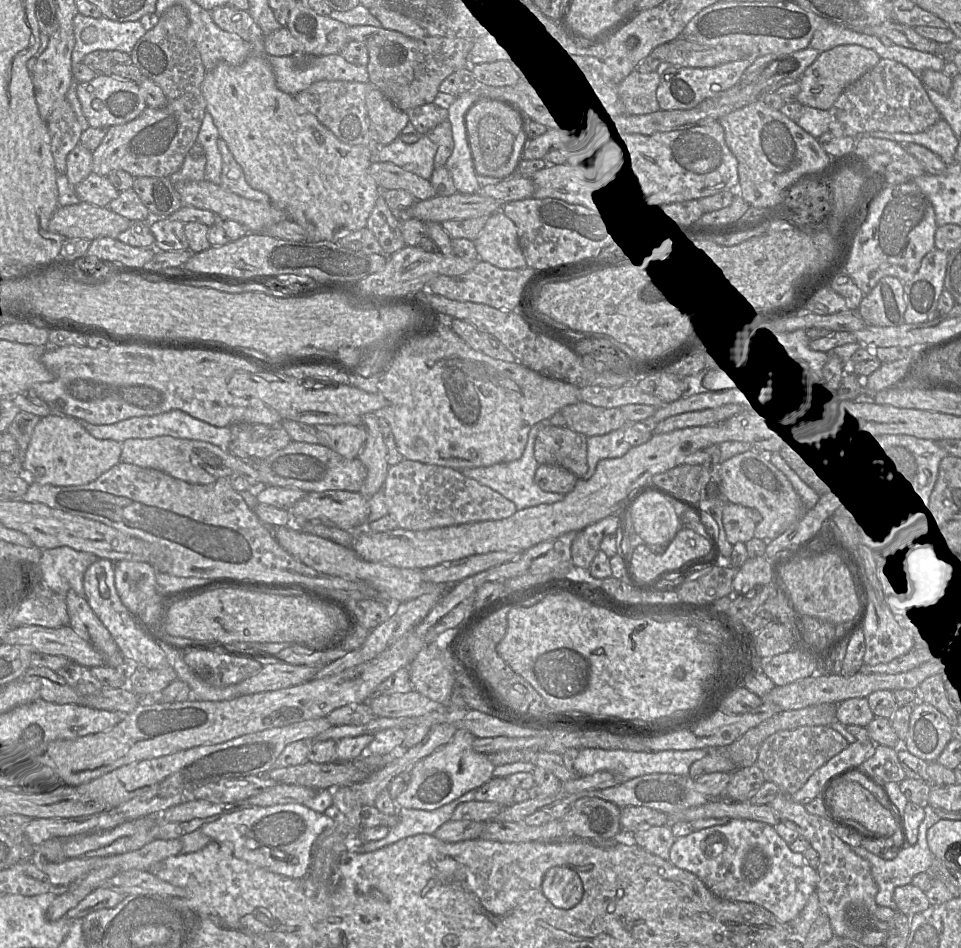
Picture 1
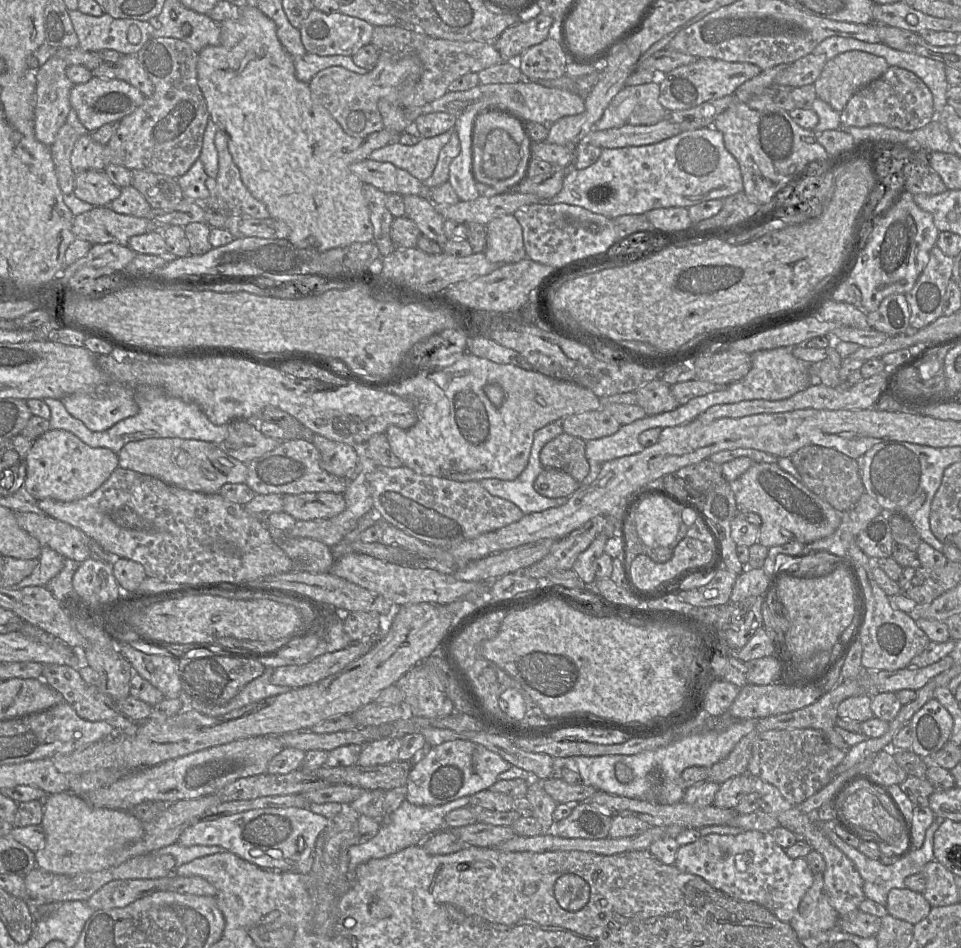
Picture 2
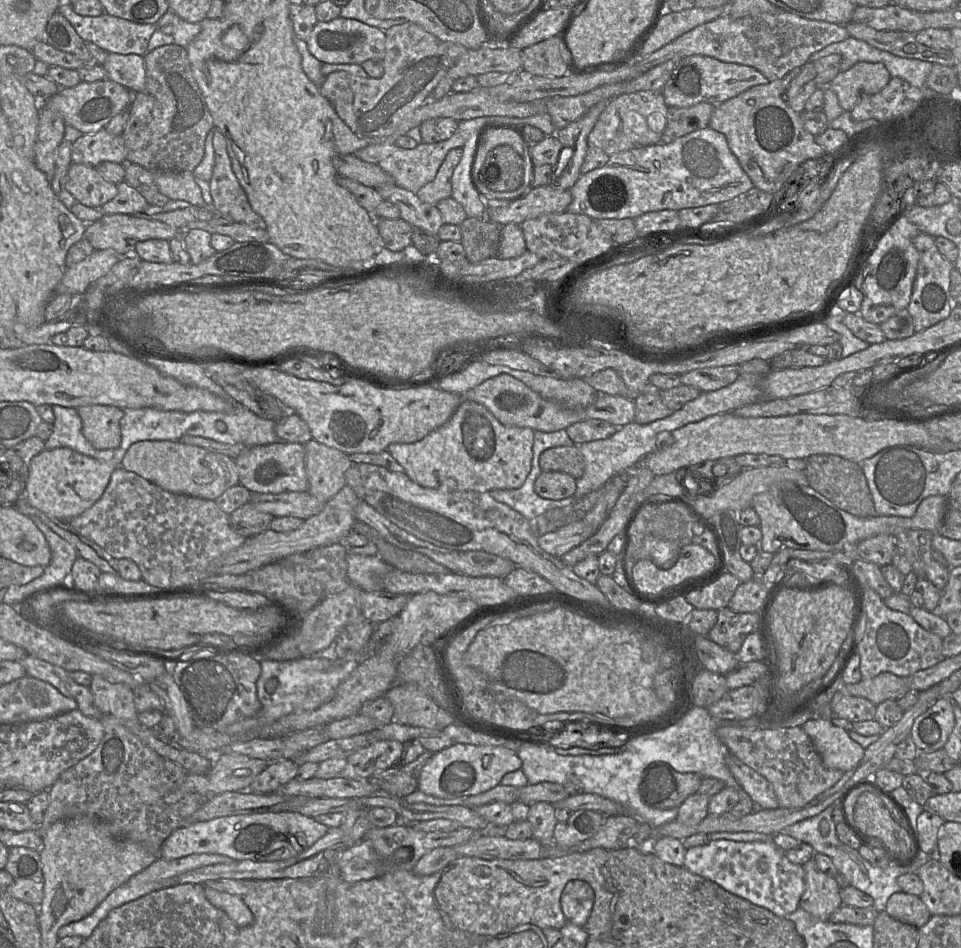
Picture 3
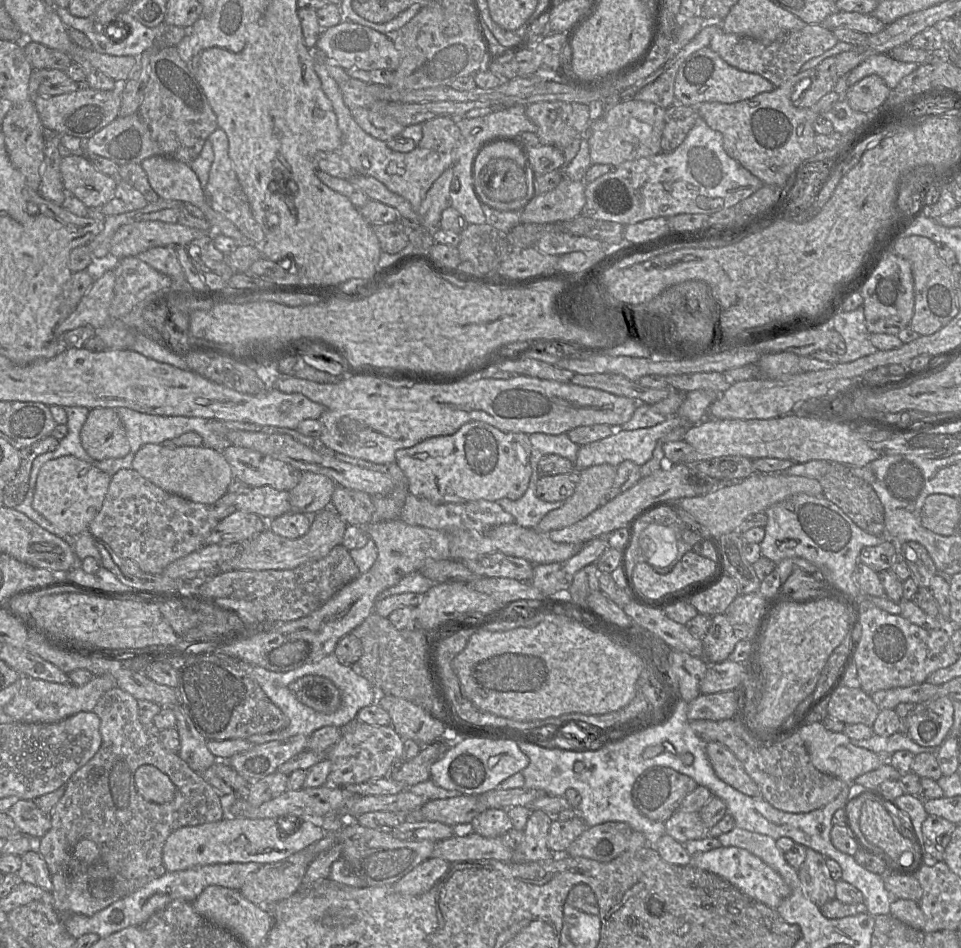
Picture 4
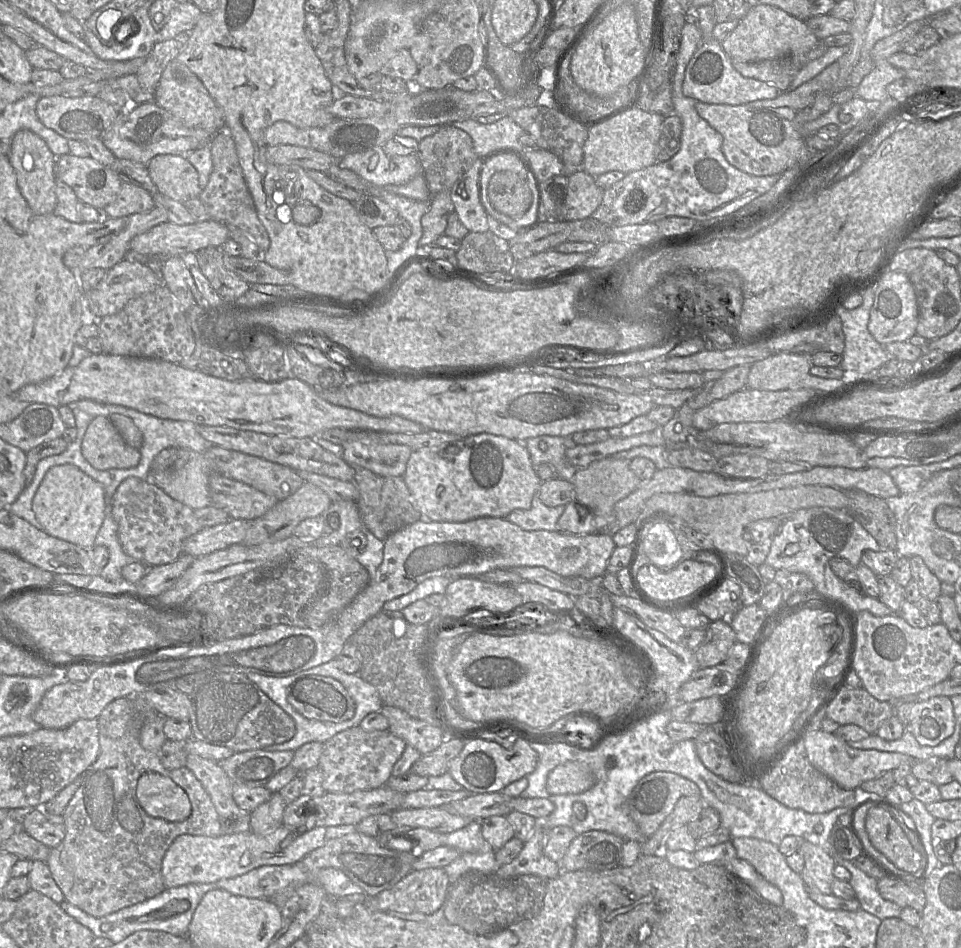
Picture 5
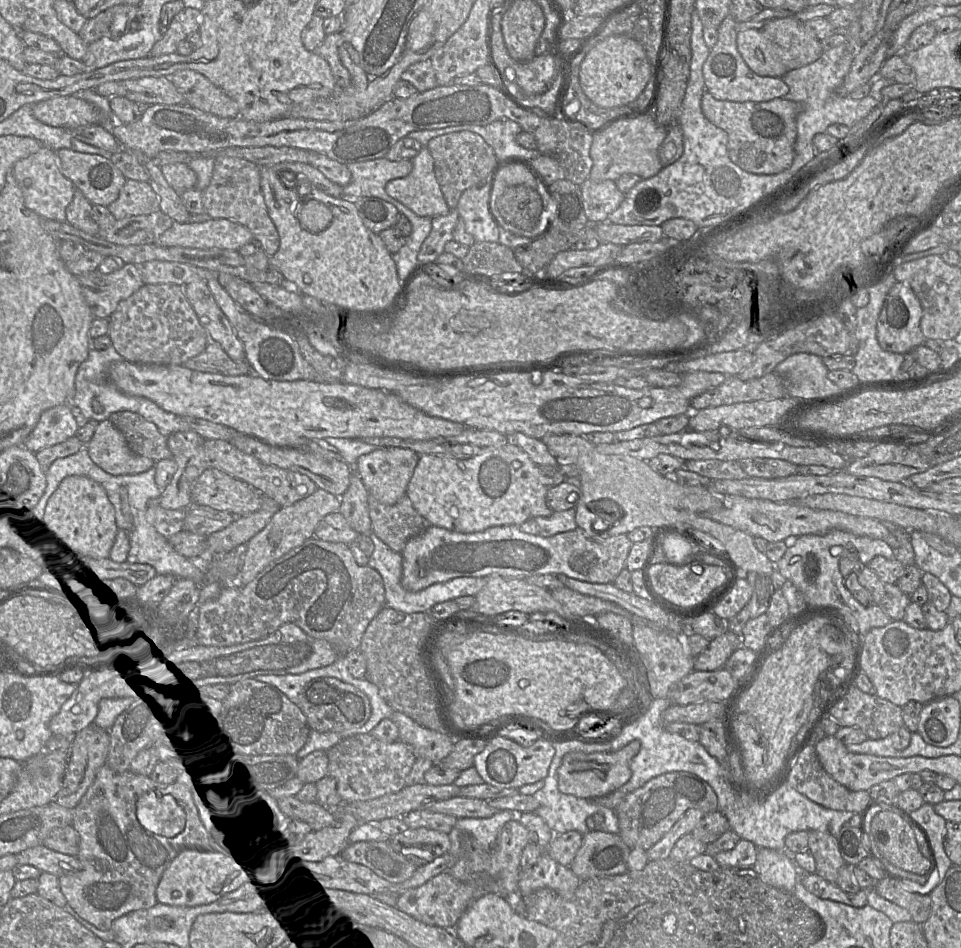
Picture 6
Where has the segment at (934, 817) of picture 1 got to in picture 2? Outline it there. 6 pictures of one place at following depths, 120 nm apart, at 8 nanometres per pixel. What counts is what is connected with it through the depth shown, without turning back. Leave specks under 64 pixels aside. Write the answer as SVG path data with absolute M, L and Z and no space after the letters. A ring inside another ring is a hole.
M935 817L932 824L928 827L925 834L925 840L921 848L915 849L909 856L906 858L894 861L891 865L884 865L881 862L871 859L861 853L857 848L854 848L848 845L843 841L832 829L832 824L824 824L824 831L832 843L838 847L856 866L858 872L860 873L863 879L863 891L866 898L875 901L881 905L886 906L888 894L891 889L904 889L906 885L904 883L905 879L908 876L917 874L923 871L925 865L934 860L933 852L933 841L934 834L939 826L943 823L945 819L941 817Z

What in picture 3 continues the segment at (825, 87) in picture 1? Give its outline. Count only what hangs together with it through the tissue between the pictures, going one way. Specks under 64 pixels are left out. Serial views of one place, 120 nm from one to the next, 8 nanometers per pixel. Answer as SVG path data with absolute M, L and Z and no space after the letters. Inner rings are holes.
M858 62L838 75L829 83L837 95L844 111L851 112L861 95L880 92L890 81L890 74L884 64Z

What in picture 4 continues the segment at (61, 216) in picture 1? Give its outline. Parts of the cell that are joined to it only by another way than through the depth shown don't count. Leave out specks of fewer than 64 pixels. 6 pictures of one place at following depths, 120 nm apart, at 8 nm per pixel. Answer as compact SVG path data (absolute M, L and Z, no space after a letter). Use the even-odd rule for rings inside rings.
M139 221L120 226L110 243L110 253L118 258L137 256L152 247L186 247L210 231L178 223Z

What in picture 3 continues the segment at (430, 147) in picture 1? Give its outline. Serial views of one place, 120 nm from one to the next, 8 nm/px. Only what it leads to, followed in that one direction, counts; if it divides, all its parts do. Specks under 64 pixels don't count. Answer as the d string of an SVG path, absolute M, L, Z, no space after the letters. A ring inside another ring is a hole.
M457 128L456 132L445 141L432 144L422 142L412 149L403 149L393 143L375 141L357 150L354 155L365 162L378 165L391 176L397 186L416 194L425 184L434 180L447 153L454 148L463 148L464 145L465 141Z

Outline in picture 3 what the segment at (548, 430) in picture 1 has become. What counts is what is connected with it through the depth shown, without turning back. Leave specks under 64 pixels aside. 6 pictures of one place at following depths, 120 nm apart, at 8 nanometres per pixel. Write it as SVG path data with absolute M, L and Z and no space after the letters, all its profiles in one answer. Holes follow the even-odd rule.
M577 445L553 447L541 453L539 465L542 472L562 472L575 479L585 470L585 462Z

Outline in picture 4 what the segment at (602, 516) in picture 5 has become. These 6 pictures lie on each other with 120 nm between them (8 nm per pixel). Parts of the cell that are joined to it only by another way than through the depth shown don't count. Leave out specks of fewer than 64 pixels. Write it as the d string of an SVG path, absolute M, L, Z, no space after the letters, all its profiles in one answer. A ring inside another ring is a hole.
M609 464L592 466L578 474L575 491L565 504L548 512L535 529L541 533L571 526L587 517L608 501L608 491L616 477L617 467Z

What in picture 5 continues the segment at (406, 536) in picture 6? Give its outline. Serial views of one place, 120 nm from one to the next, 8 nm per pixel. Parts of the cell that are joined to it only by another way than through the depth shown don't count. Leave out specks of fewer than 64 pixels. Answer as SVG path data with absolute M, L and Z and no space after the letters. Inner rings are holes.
M350 464L355 471L354 483L359 489L358 506L365 527L379 540L422 519L414 507L403 476L380 476L363 467Z

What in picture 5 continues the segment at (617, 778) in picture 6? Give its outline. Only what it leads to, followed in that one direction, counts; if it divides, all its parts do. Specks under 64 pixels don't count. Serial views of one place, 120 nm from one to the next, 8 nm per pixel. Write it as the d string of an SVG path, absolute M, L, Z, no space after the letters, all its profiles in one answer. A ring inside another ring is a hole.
M566 761L548 775L547 790L550 794L579 794L596 784L596 776L588 764Z

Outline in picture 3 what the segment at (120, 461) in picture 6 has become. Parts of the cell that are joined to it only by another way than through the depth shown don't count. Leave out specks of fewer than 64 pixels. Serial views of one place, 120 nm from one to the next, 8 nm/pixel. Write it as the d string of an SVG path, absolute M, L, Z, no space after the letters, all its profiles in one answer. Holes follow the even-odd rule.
M85 405L77 408L82 433L96 449L113 449L121 443L120 420L124 410L112 405Z

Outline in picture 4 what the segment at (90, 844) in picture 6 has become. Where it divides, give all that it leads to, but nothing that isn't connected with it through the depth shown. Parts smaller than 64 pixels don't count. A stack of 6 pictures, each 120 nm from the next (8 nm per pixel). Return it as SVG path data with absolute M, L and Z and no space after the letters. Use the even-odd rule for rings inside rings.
M114 687L102 695L102 697L95 705L93 712L99 717L100 720L100 734L102 738L101 747L99 748L97 753L84 766L77 770L67 781L67 783L65 784L65 793L50 813L51 828L42 838L34 841L35 844L37 842L37 850L46 861L51 875L60 872L61 870L68 871L68 867L70 867L71 850L78 841L80 841L81 839L89 839L94 841L100 849L100 862L103 863L109 869L111 874L115 877L116 890L122 890L122 897L124 897L145 886L150 881L161 877L167 872L163 864L162 851L166 839L173 831L185 826L196 826L205 823L217 822L224 819L225 814L221 804L220 794L210 784L208 784L200 774L191 769L191 767L179 757L178 753L166 750L159 743L156 735L151 734L142 725L139 720L137 700L131 694L123 691L118 687ZM143 765L152 765L169 776L169 778L176 787L175 797L172 801L164 804L157 804L146 801L138 793L135 785L135 773L137 769Z

